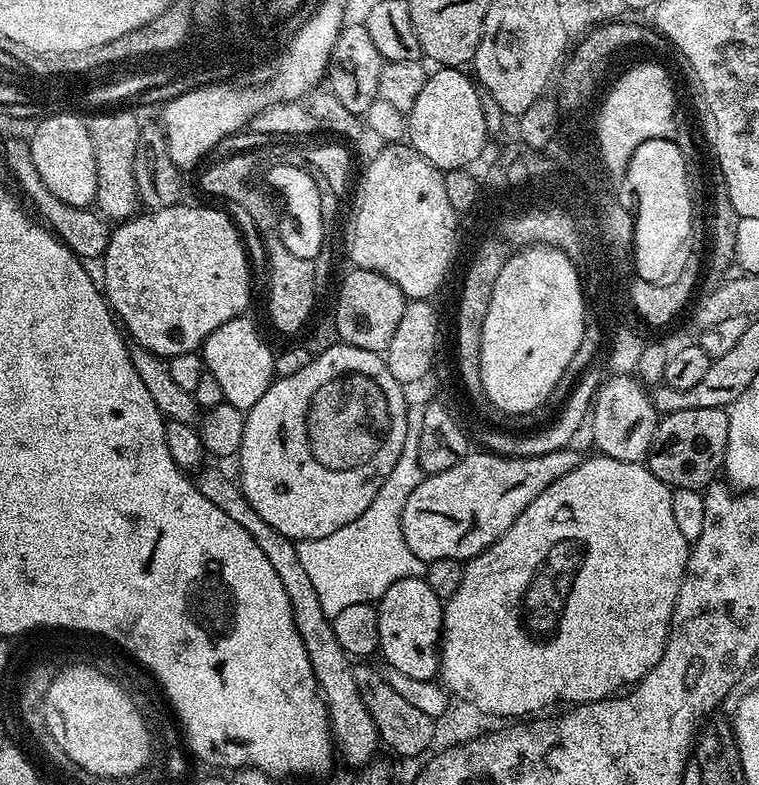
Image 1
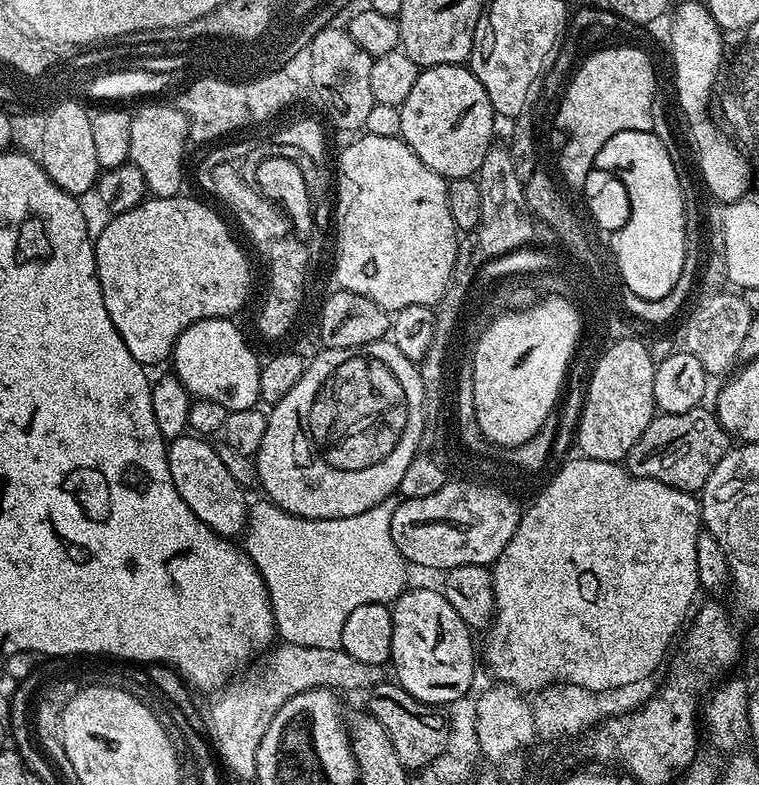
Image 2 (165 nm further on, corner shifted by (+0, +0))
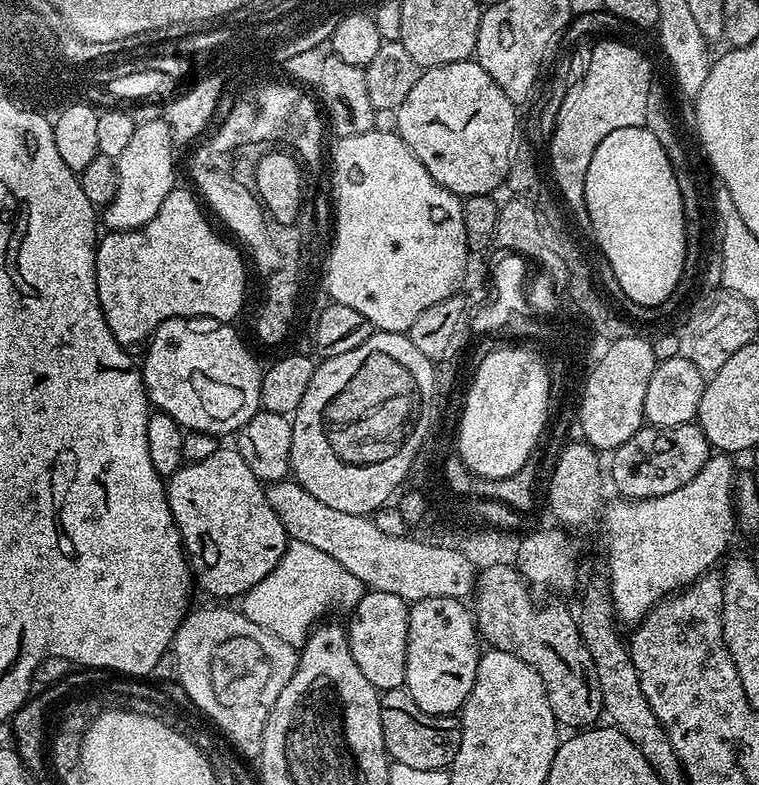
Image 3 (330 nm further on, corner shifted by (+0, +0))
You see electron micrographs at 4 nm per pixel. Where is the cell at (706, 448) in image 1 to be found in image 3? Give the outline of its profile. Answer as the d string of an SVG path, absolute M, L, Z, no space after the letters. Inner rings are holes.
M699 423L683 424L682 426L670 426L669 428L653 428L645 426L640 428L634 438L622 442L611 453L612 459L612 484L617 488L619 495L625 500L645 500L646 498L661 499L666 494L678 492L682 486L686 486L702 470L710 455L710 445L706 434L701 430Z

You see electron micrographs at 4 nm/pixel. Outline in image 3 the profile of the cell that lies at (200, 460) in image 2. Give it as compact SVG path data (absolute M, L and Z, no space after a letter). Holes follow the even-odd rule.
M222 446L214 450L210 458L202 458L202 462L185 463L174 475L167 477L168 509L172 511L180 531L180 542L199 591L201 588L212 596L240 598L258 586L258 582L262 582L262 578L266 578L274 566L278 566L289 539L264 490L265 485L254 474L254 470L246 466L242 454L238 454L234 446Z

